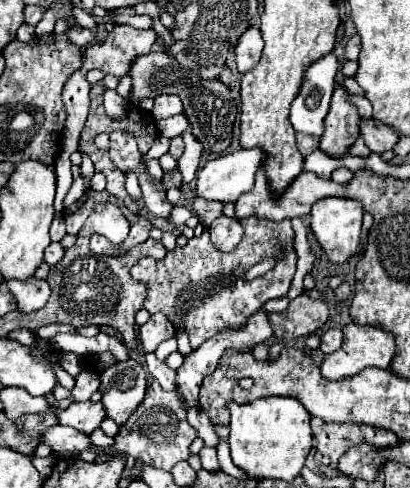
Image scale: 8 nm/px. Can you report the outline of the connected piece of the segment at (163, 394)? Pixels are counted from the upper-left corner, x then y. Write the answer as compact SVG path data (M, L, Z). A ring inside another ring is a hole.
M153 381L153 383L149 385L149 389L147 389L145 401L137 407L137 413L133 413L133 417L131 417L125 425L121 425L121 431L119 431L119 435L115 437L115 445L113 445L111 449L107 449L107 451L103 451L103 449L99 449L99 447L93 447L93 451L97 451L99 455L105 455L105 453L109 453L109 451L123 451L123 453L127 453L127 455L131 455L131 457L135 457L135 459L141 459L143 463L147 463L147 465L151 465L151 467L171 471L175 463L185 461L185 459L189 457L189 445L193 443L195 437L197 437L197 431L187 423L187 411L185 411L185 407L181 405L177 393L167 393L167 391L161 389L161 385L159 385L157 381Z

